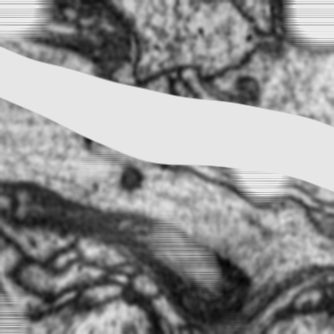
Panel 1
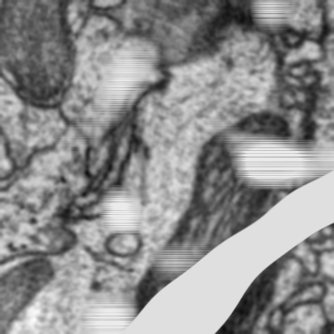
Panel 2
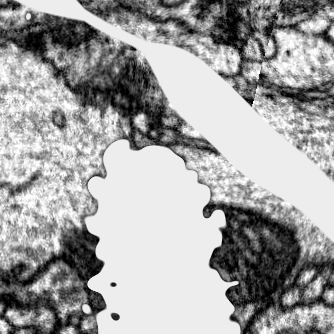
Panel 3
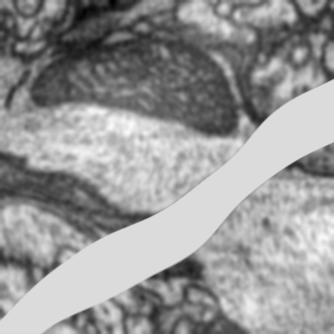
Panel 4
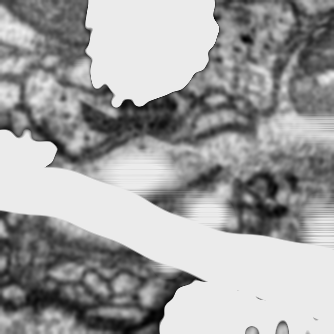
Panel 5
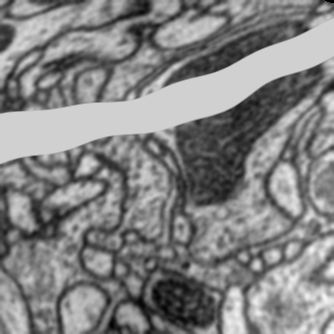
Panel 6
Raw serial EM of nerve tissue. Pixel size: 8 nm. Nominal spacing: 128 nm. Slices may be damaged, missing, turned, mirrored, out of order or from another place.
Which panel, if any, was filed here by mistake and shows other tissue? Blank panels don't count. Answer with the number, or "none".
6

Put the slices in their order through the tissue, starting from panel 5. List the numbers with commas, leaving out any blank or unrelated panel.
5, 1, 2, 3, 4

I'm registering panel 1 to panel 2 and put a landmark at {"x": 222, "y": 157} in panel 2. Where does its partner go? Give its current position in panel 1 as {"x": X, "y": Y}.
{"x": 222, "y": 286}

